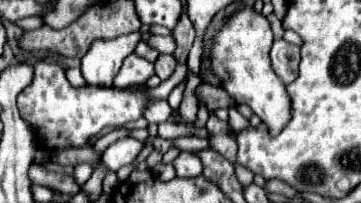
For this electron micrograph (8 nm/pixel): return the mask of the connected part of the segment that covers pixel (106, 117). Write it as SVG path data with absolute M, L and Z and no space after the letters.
M39 61L35 65L33 81L17 97L17 107L21 117L37 131L37 147L47 145L47 141L49 141L49 151L85 147L105 127L125 127L131 121L137 121L149 97L167 99L171 89L187 77L185 73L187 65L177 65L175 73L167 81L163 81L159 87L151 89L149 95L145 95L145 93L129 93L127 89L117 89L117 87L93 87L93 85L73 87L67 81L65 69L59 63Z

